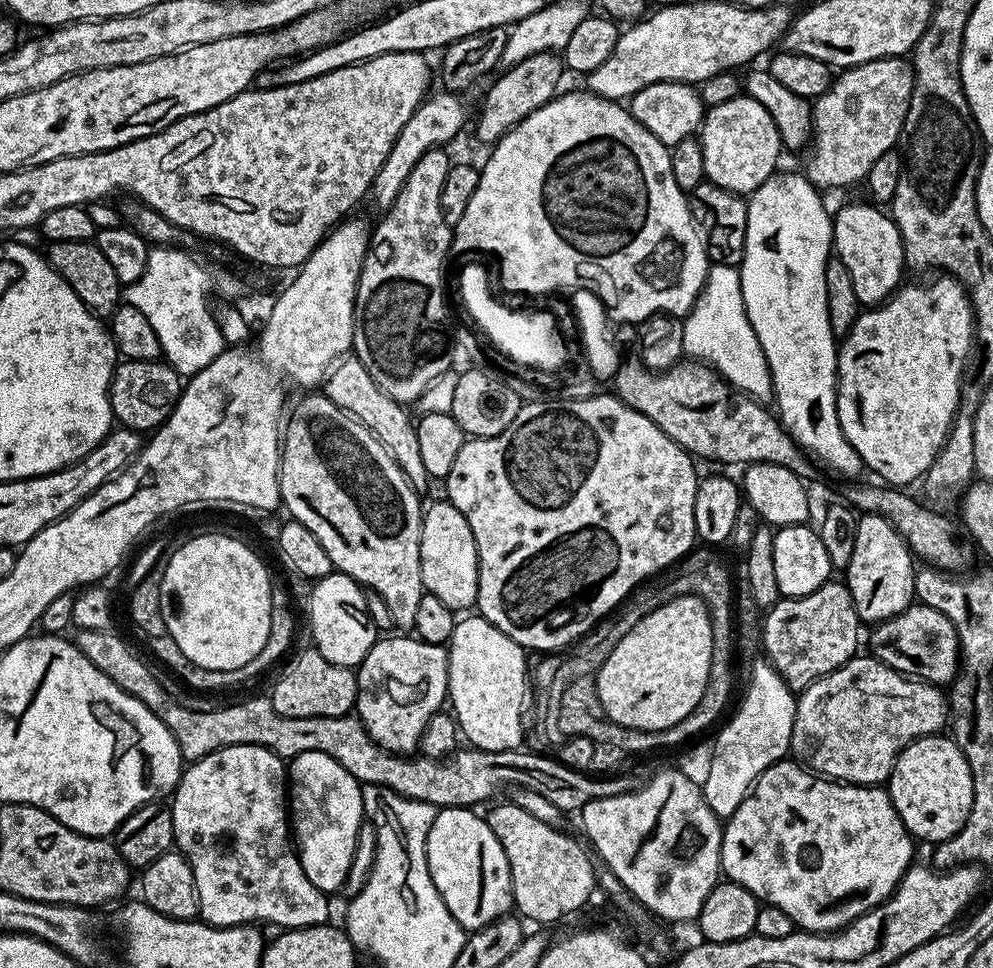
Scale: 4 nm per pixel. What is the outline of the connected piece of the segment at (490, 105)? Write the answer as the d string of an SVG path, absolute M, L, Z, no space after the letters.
M556 52L534 54L530 58L522 58L522 62L514 66L504 68L495 77L497 80L489 86L488 93L480 104L480 117L476 120L477 138L485 146L497 144L511 128L522 122L522 118L534 114L534 110L552 101L552 97L557 95L559 88L556 87L563 76L566 76L564 62Z

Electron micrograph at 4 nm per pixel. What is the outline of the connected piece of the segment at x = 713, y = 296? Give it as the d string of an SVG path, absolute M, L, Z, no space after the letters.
M712 264L700 296L692 303L692 309L683 321L682 342L685 353L693 361L715 368L736 391L751 396L753 400L768 402L773 399L772 375L762 346L758 346L758 334L754 334L750 318L746 318L739 267Z

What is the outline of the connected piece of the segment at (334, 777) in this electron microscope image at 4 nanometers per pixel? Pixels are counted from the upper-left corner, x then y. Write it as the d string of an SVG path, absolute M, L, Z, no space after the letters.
M307 752L291 757L286 768L286 803L290 809L290 832L298 845L298 855L306 878L325 894L339 893L346 874L350 874L350 862L354 858L354 846L360 825L365 823L364 803L360 793L362 785L330 754Z

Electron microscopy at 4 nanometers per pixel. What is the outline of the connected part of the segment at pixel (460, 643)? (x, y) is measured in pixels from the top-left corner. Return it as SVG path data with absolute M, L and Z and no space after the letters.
M479 614L457 619L447 649L448 700L463 739L483 752L519 749L525 649Z

